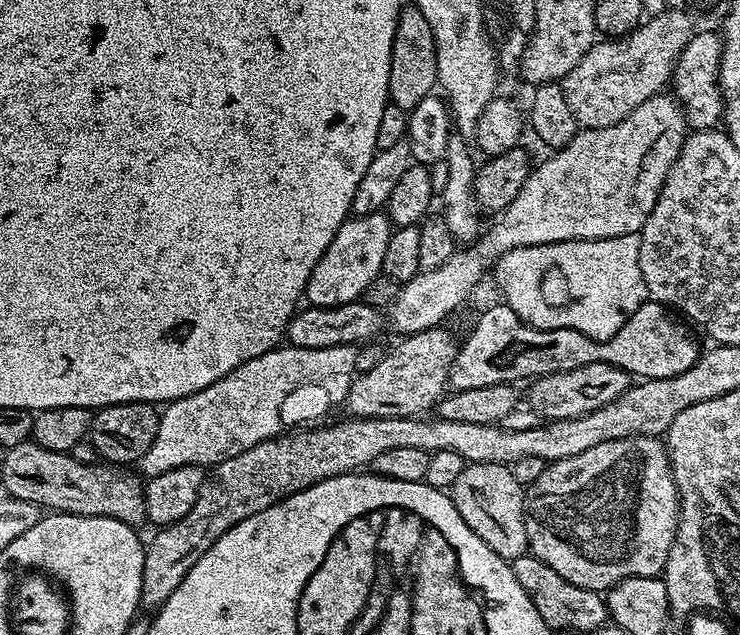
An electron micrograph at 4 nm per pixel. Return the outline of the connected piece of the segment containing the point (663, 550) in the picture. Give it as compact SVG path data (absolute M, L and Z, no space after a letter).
M618 438L590 446L583 454L574 454L574 458L553 460L533 484L527 485L523 495L527 551L546 562L550 570L562 574L566 582L604 594L626 578L663 573L680 521L680 495L663 439Z

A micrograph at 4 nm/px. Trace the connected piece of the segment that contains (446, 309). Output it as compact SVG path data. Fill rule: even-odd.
M668 94L651 96L642 102L642 106L626 114L622 122L614 122L614 126L577 131L576 137L565 148L555 149L537 168L535 165L529 171L522 190L518 190L518 198L514 198L514 202L504 208L495 219L497 221L489 229L487 227L479 239L463 250L457 250L442 266L430 271L422 270L399 287L395 302L386 314L391 326L400 336L439 327L443 319L469 296L487 268L489 271L497 258L510 249L638 234L646 218L653 212L654 202L666 182L666 174L670 174L670 166L674 166L688 131L683 107Z

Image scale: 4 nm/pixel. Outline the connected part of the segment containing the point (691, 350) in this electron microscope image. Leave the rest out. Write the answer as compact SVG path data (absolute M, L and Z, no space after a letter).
M653 300L645 301L613 338L606 341L592 340L592 348L604 348L604 356L596 356L596 359L604 364L612 364L640 380L661 380L685 373L690 366L696 364L700 346L692 334L693 329L669 315L671 313L665 305Z

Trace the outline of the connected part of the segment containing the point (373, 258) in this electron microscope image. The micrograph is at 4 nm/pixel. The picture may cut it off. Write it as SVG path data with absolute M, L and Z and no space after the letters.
M383 211L345 220L334 234L330 246L326 246L326 254L318 258L318 266L310 270L310 282L304 291L307 303L313 308L357 303L363 297L366 286L383 273L382 258L386 258L386 246L393 231L394 225Z

